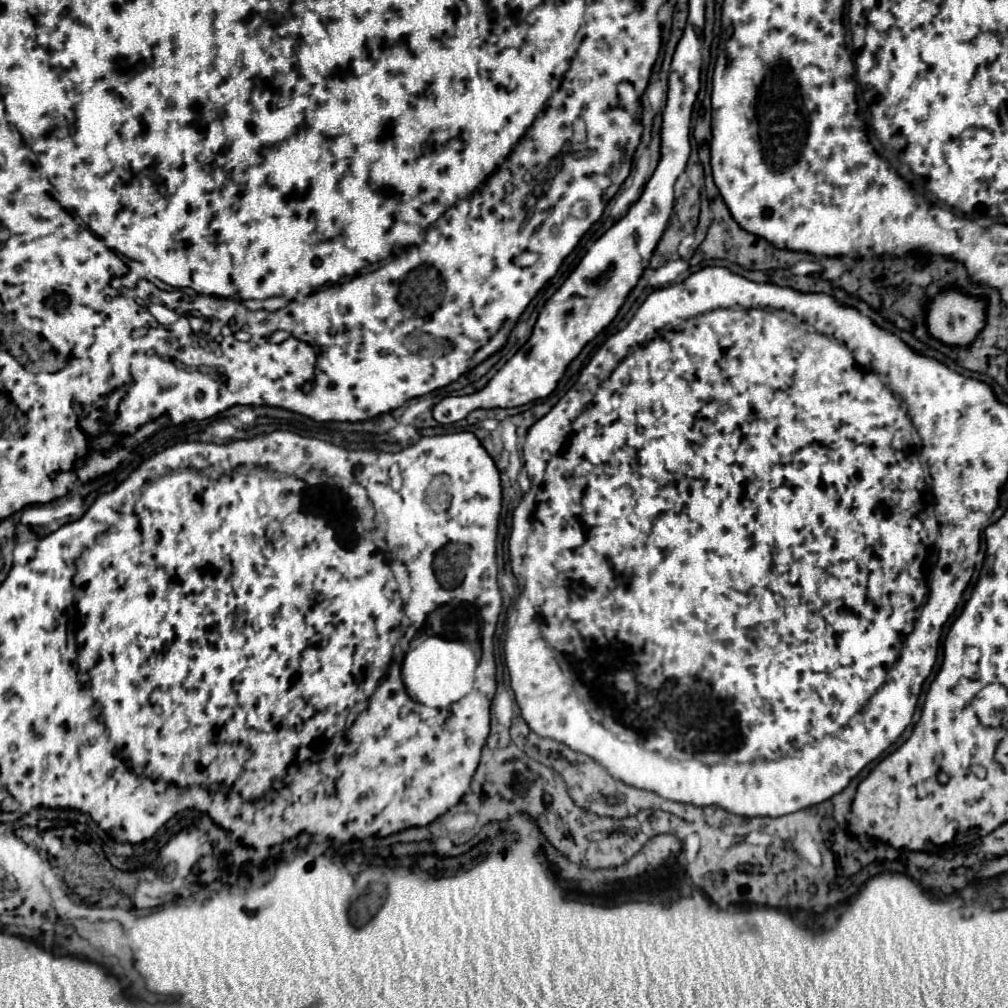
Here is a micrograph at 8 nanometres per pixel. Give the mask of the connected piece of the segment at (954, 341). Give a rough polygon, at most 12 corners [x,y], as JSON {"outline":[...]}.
{"outline":[[949,289],[933,299],[929,333],[967,345],[985,301]]}

